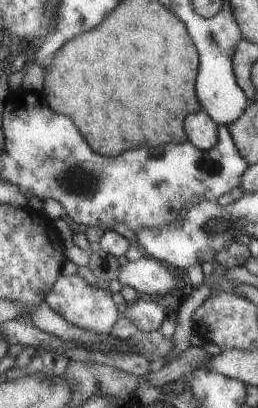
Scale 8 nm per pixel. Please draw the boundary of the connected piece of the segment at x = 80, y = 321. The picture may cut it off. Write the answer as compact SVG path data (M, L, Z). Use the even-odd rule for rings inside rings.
M76 274L59 276L59 279L54 281L50 293L45 296L45 302L52 312L62 317L68 324L95 335L107 335L109 328L121 317L117 314L109 292L109 289L101 290L95 285L86 284Z

